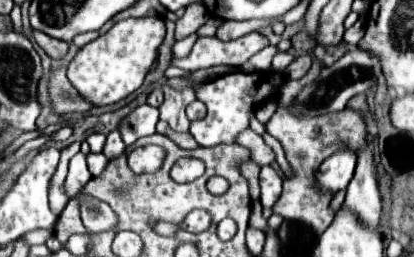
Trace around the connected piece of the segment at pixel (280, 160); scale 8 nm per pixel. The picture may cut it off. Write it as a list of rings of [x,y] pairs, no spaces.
[[[266,131],[262,133],[262,139],[264,139],[264,141],[266,141],[266,143],[268,143],[270,147],[272,147],[272,149],[274,149],[275,160],[279,164],[282,171],[284,171],[284,175],[286,175],[286,177],[291,177],[292,168],[290,167],[290,164],[288,163],[286,159],[282,145],[280,145],[280,143],[278,143],[278,141],[276,141],[276,139],[272,137],[272,135],[268,135]]]

